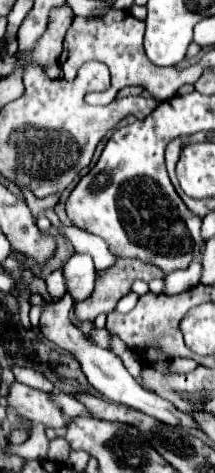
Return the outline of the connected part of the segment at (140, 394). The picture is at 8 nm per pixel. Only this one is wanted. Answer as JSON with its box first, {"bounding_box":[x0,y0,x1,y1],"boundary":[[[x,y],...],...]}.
{"bounding_box":[40,294,198,428],"boundary":[[[64,294],[64,298],[58,302],[58,304],[46,304],[44,312],[42,312],[42,318],[40,318],[40,332],[54,344],[58,344],[60,348],[64,348],[66,352],[74,354],[74,358],[80,362],[82,366],[82,372],[86,374],[88,382],[108,400],[116,402],[116,404],[124,404],[124,406],[130,406],[130,408],[136,408],[148,416],[154,416],[156,420],[162,420],[164,424],[170,424],[170,426],[186,426],[186,428],[198,428],[196,422],[186,416],[184,412],[180,412],[178,408],[174,408],[174,404],[170,404],[168,400],[162,400],[160,396],[152,394],[152,392],[146,392],[136,380],[134,376],[124,368],[122,360],[110,352],[110,350],[104,350],[104,348],[98,348],[94,342],[90,342],[80,328],[76,328],[70,318],[68,318],[68,312],[72,308],[72,296],[70,294]]]}

